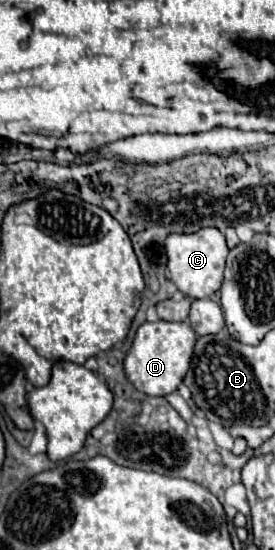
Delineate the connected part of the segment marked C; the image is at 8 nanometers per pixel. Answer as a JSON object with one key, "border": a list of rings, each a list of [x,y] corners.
{"border":[[[203,227],[201,231],[189,235],[181,235],[181,233],[167,235],[165,255],[167,255],[167,269],[171,273],[171,281],[181,293],[189,295],[191,299],[203,299],[219,291],[223,281],[225,259],[227,259],[227,243],[219,229]]]}

